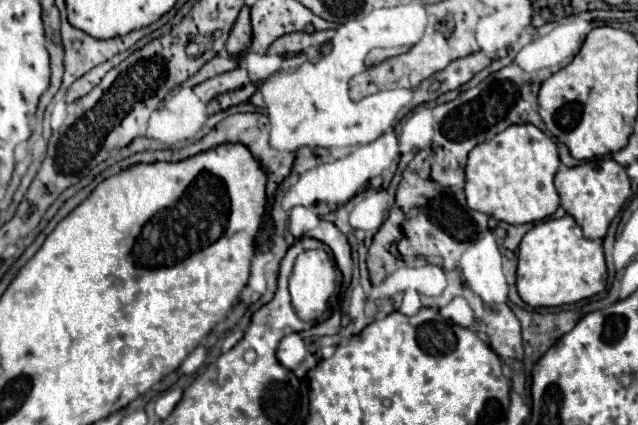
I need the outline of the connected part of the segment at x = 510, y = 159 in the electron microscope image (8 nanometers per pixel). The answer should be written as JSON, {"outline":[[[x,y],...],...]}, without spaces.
{"outline":[[[513,124],[505,128],[503,132],[499,132],[493,140],[481,142],[469,152],[469,162],[465,166],[467,168],[467,204],[471,210],[483,212],[507,224],[527,224],[527,222],[545,220],[559,206],[559,196],[553,186],[553,176],[559,164],[561,162],[557,156],[557,144],[545,132],[541,132],[533,124]]]}

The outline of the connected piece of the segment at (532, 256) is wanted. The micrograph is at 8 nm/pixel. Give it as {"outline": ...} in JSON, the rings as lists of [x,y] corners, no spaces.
{"outline":[[[571,216],[549,218],[535,224],[517,250],[517,292],[533,308],[555,308],[575,304],[605,290],[607,268],[603,248],[587,240]]]}

